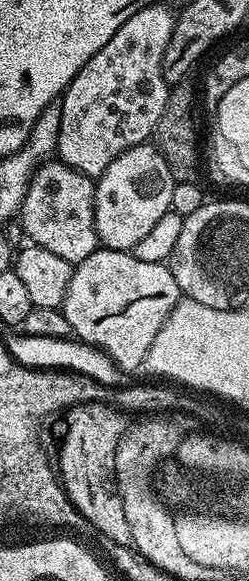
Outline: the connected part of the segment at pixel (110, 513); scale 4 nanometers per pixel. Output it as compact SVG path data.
M81 403L65 412L64 419L66 432L62 435L58 459L56 455L56 467L66 496L103 540L112 540L118 548L130 547L128 516L124 514L124 501L117 493L114 478L116 451L128 426L127 420L122 420L123 412L107 403Z

